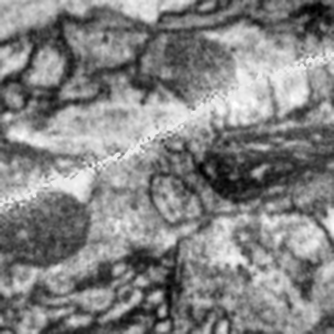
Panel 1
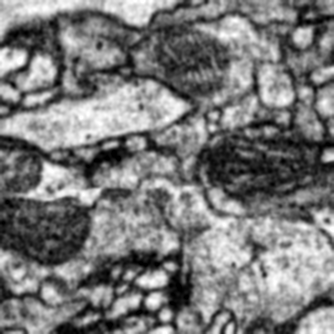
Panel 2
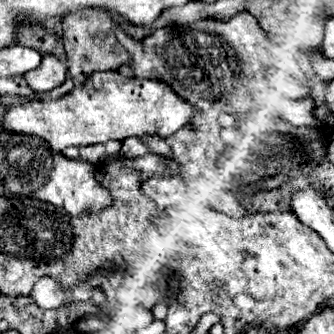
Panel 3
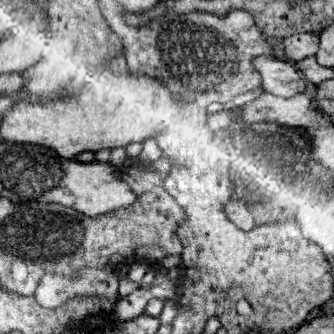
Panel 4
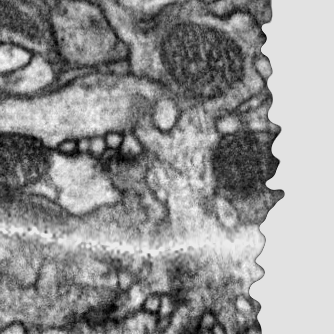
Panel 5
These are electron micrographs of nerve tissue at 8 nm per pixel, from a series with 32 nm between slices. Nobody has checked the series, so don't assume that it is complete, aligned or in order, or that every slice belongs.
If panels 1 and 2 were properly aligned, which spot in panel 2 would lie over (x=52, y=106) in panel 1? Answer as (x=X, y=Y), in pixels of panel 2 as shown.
(x=50, y=102)

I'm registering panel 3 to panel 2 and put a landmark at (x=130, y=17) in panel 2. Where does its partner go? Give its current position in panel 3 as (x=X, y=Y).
(x=134, y=14)

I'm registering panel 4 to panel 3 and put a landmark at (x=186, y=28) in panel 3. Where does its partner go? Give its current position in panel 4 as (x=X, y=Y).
(x=182, y=22)

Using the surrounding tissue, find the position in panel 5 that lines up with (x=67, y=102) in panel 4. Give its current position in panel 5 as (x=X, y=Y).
(x=53, y=97)

